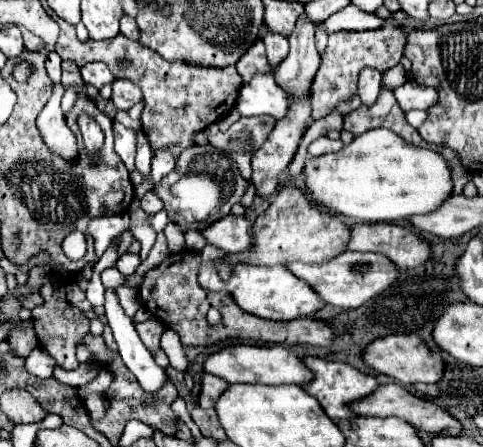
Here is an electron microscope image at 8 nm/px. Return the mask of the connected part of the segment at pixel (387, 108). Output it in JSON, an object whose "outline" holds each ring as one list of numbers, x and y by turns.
{"outline":[[381,90,379,100,369,108,361,106,345,116,345,130,349,130,353,136,359,136,373,128,387,128,399,134,401,138,411,142,413,128,405,120,405,112,397,106,391,90]]}

